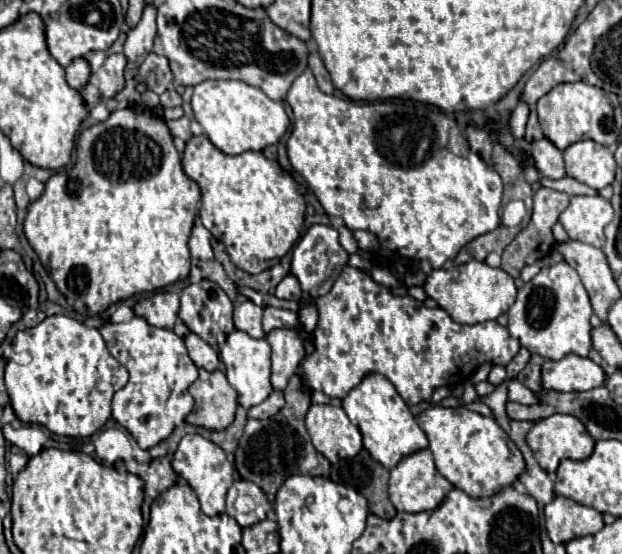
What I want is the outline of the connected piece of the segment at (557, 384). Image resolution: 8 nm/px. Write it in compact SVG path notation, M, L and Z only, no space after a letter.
M567 355L561 361L545 361L541 365L541 383L545 389L551 389L551 391L589 391L605 385L605 373L589 357Z

